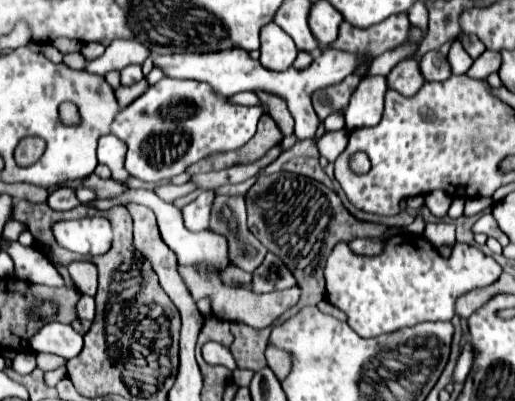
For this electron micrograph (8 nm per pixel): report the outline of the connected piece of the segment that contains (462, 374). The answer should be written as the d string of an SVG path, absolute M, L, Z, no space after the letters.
M466 343L454 369L454 383L463 383L466 380L466 375L470 373L470 367L472 367L472 359L474 359L474 351L470 343Z

